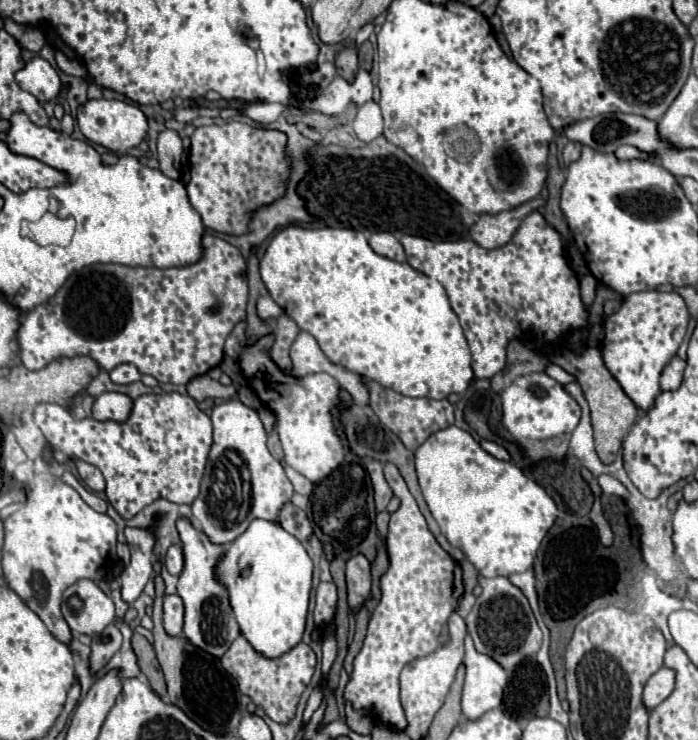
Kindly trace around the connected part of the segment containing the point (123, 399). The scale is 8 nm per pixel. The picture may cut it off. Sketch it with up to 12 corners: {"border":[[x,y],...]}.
{"border":[[104,393],[94,401],[94,419],[128,419],[132,399]]}

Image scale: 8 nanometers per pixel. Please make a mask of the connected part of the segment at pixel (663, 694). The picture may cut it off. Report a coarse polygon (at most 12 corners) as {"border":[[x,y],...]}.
{"border":[[662,667],[644,687],[644,705],[654,709],[672,691],[676,671]]}

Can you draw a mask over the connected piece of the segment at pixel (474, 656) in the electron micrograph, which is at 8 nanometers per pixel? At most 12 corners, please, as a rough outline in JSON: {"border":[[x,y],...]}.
{"border":[[466,641],[462,713],[500,707],[508,675]]}

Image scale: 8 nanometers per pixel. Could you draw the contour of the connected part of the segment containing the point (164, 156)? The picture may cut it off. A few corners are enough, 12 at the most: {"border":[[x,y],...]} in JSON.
{"border":[[172,129],[158,135],[160,171],[180,177],[180,135]]}

